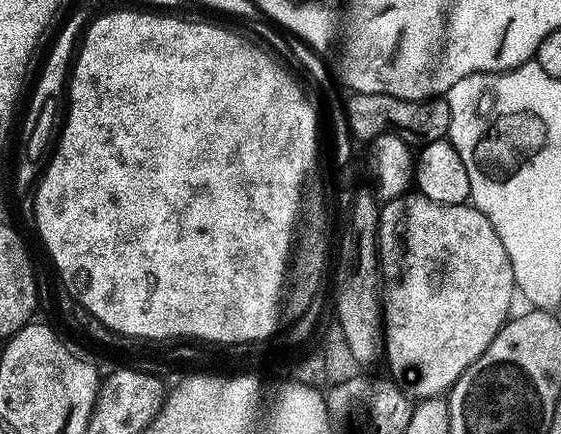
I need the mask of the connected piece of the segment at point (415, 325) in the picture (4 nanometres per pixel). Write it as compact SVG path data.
M408 194L399 196L396 200L386 201L379 209L379 267L381 280L385 285L385 291L381 296L381 311L385 360L387 356L387 364L391 367L390 375L398 380L412 397L438 396L450 389L474 360L481 358L481 354L485 354L489 342L493 342L495 335L507 323L509 319L507 311L511 308L511 299L517 296L515 275L513 266L509 262L509 254L505 254L505 246L501 246L501 238L497 238L497 230L493 230L489 218L485 218L485 214L481 214L470 203L442 204L418 194Z

